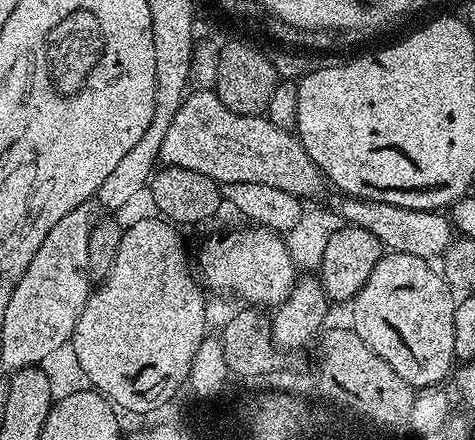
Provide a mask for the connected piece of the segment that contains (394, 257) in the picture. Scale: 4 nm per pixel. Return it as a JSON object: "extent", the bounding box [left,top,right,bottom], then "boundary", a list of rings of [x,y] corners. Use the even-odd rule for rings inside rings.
{"extent":[352,251,456,389],"boundary":[[[391,251],[383,254],[380,261],[376,261],[376,269],[368,276],[368,281],[364,281],[364,289],[352,301],[354,307],[354,323],[352,330],[408,385],[415,389],[433,387],[441,384],[442,378],[455,366],[456,360],[452,349],[452,317],[454,316],[454,305],[456,302],[455,292],[449,283],[437,270],[433,271],[431,264],[420,257],[411,257],[408,253],[396,253]]]}

